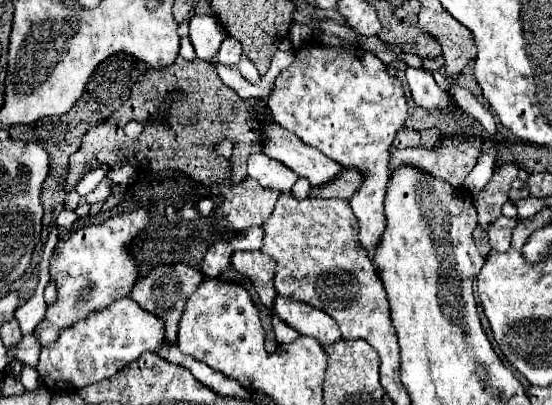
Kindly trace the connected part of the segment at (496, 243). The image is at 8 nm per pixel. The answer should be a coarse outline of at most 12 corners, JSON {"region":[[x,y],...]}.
{"region":[[500,216],[488,230],[492,250],[506,252],[516,226]]}

